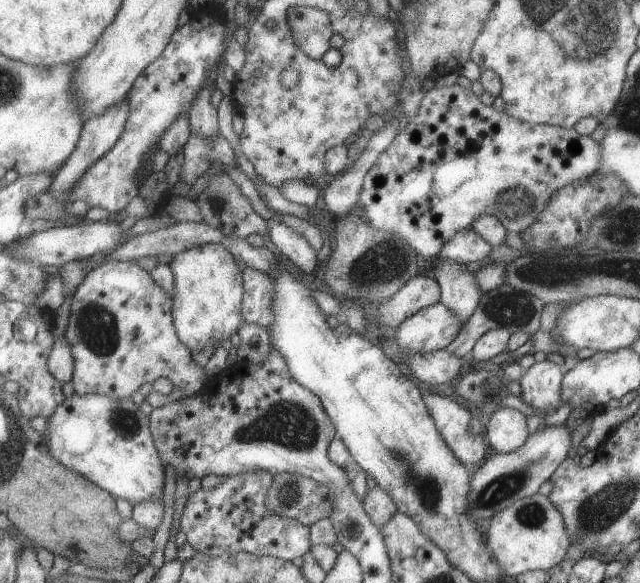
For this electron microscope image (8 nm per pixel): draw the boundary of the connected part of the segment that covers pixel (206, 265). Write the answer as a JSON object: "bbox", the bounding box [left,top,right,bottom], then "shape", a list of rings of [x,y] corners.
{"bbox":[169,243,245,351],"shape":[[[211,243],[180,252],[169,264],[175,275],[173,314],[180,339],[192,351],[214,344],[226,347],[244,321],[245,275],[234,254],[224,244]]]}

